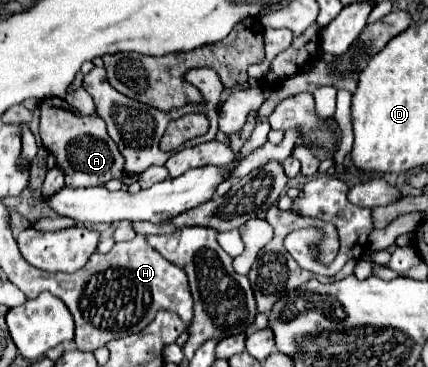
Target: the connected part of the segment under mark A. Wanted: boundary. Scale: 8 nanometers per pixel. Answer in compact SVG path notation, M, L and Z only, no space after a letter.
M61 98L43 100L39 136L47 152L57 156L57 164L65 174L65 186L73 186L73 188L103 186L109 180L123 176L125 160L117 150L115 142L109 138L105 122L97 114L91 114L91 116L81 114Z

